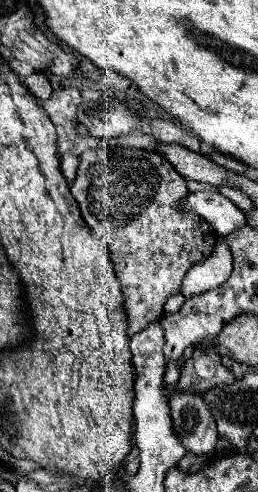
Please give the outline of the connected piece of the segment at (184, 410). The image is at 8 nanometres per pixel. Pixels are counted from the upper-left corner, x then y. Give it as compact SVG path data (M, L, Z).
M172 391L172 419L174 429L190 453L212 453L218 441L214 415L200 393Z

